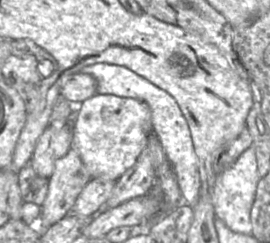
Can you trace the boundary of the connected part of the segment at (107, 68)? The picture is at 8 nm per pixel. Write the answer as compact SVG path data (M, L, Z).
M95 63L82 68L80 72L90 74L95 78L97 94L133 98L145 102L150 107L152 132L160 140L166 156L173 167L182 202L193 207L199 199L201 186L200 171L188 123L176 100L166 91L124 66Z

